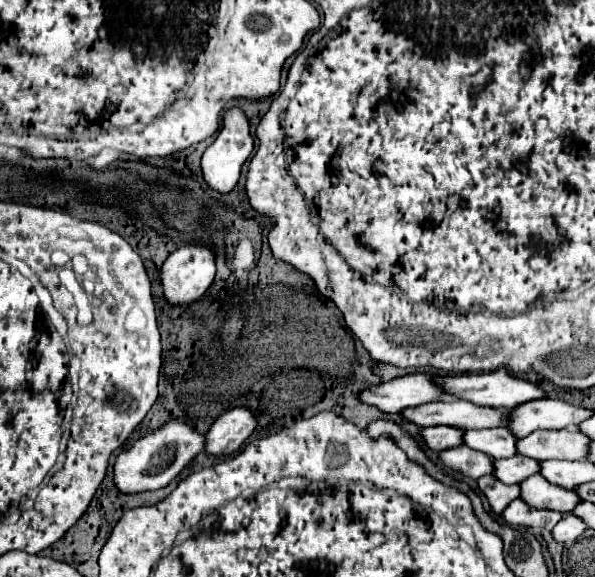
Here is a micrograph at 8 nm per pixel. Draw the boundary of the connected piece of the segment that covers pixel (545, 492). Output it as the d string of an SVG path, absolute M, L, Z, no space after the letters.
M541 475L521 481L519 487L521 499L525 499L525 503L533 503L533 507L549 507L559 513L569 513L579 503L579 497L571 489L551 485Z

